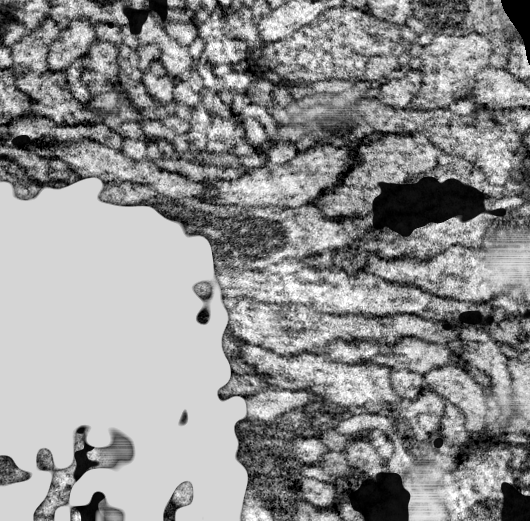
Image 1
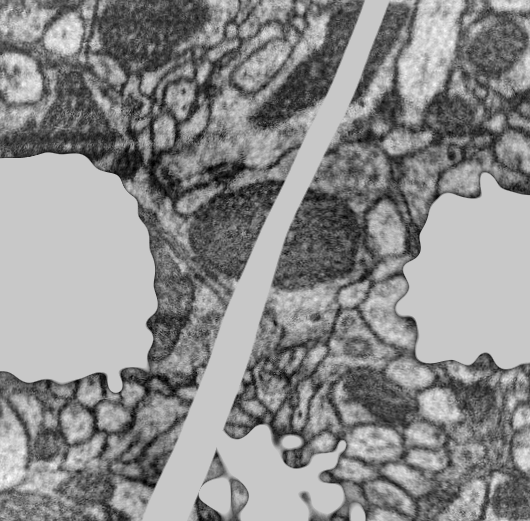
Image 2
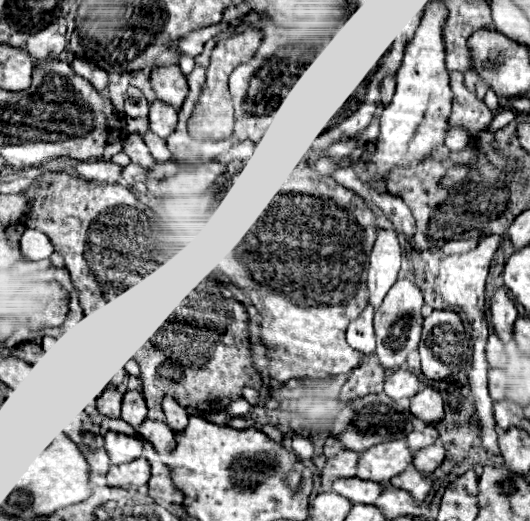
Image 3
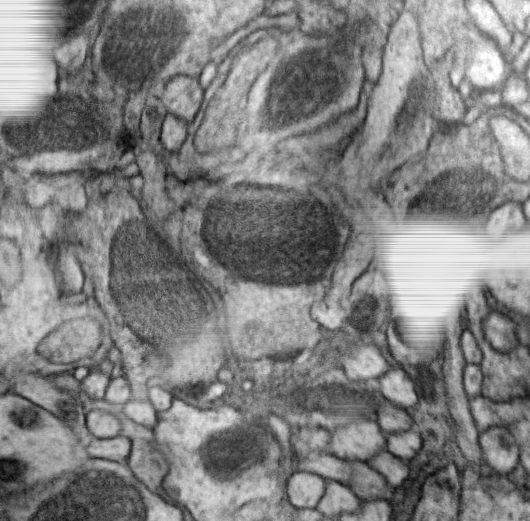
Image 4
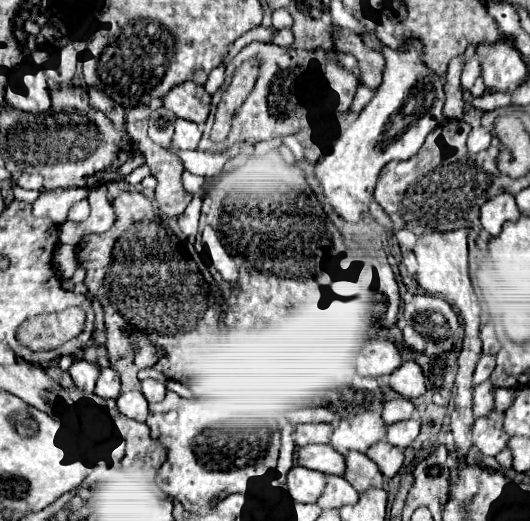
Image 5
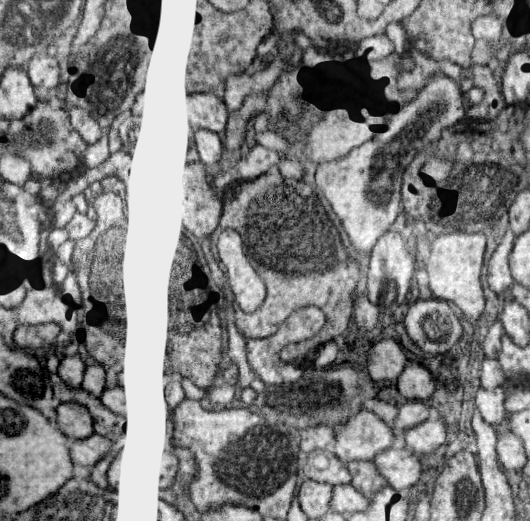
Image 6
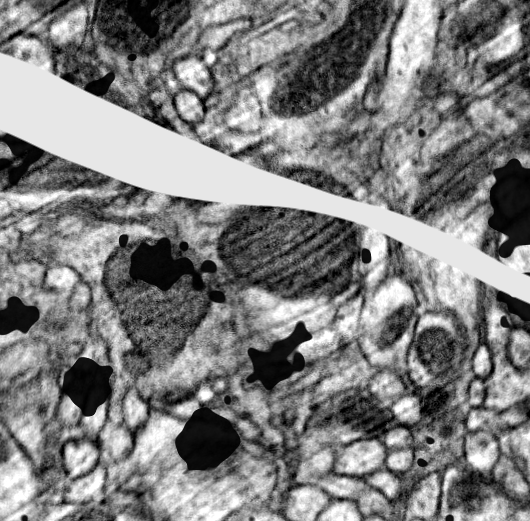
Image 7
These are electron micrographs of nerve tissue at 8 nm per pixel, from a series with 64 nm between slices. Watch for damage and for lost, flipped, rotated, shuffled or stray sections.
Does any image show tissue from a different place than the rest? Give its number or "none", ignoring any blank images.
1

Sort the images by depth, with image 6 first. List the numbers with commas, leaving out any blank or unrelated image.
6, 5, 4, 3, 7, 2

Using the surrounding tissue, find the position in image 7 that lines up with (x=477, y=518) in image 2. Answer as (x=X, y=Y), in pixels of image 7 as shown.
(x=434, y=511)

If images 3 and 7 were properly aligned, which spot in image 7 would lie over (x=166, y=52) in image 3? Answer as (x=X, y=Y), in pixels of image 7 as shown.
(x=186, y=44)

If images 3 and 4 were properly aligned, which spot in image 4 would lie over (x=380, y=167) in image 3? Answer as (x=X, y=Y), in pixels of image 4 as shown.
(x=364, y=161)

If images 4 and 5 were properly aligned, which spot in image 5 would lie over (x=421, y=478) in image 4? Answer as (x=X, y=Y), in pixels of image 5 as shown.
(x=414, y=464)

